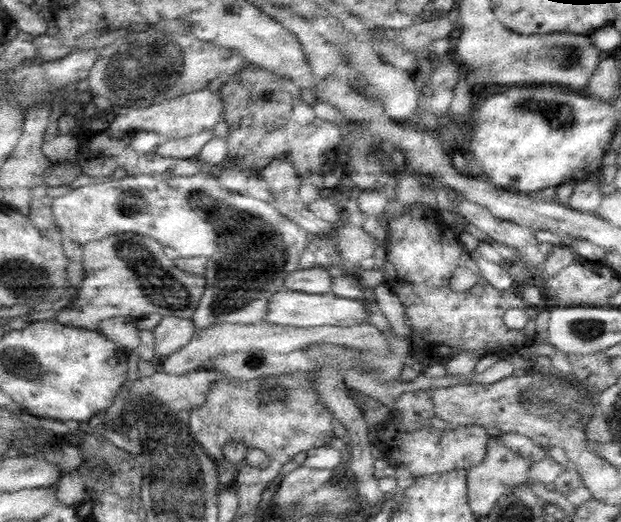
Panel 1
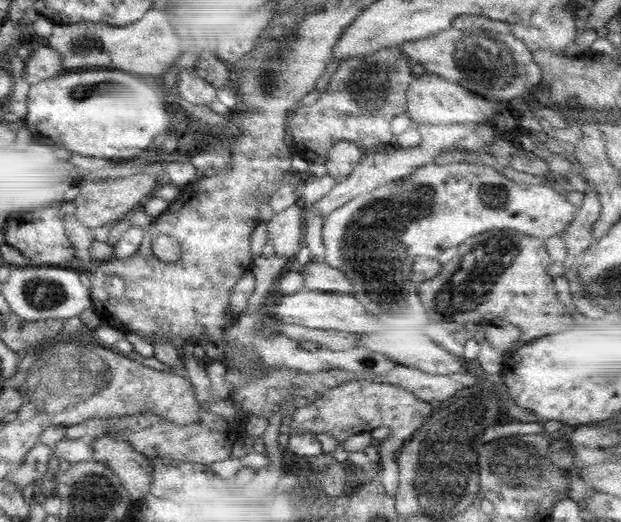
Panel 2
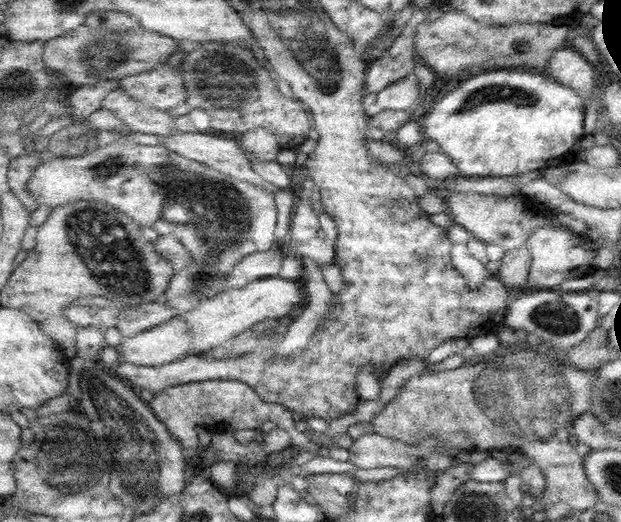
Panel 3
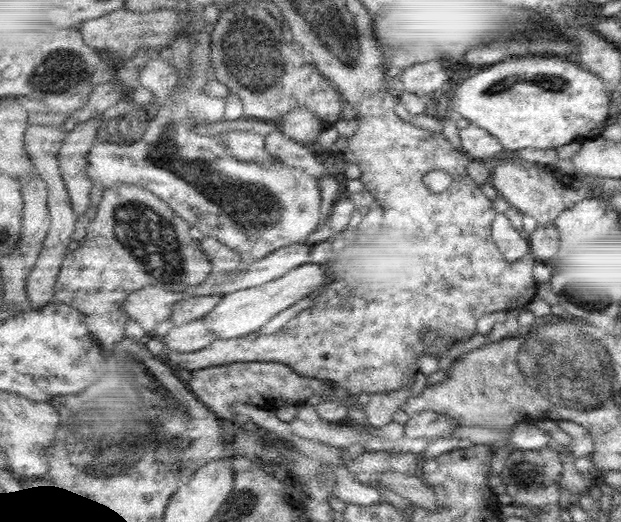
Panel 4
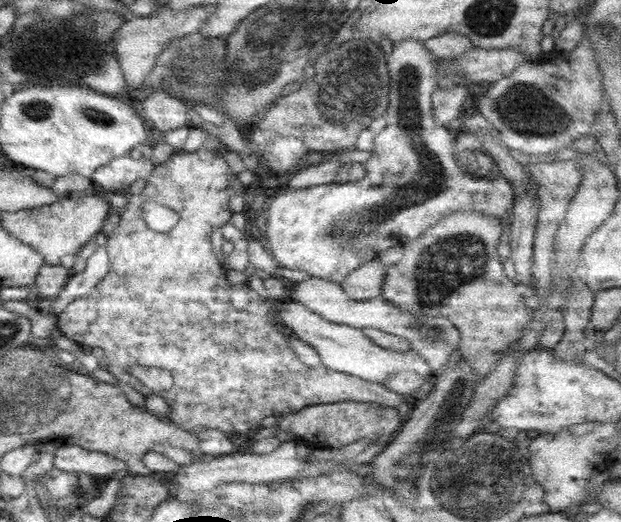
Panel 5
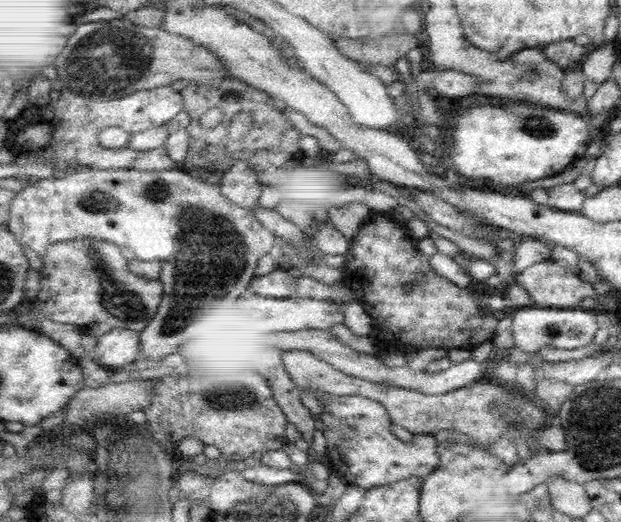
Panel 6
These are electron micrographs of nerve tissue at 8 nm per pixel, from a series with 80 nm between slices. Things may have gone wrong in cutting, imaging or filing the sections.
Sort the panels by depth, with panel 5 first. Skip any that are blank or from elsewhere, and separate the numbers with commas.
5, 4, 3, 2, 1, 6

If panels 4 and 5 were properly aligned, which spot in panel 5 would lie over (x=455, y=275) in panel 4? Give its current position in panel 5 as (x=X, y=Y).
(x=138, y=317)

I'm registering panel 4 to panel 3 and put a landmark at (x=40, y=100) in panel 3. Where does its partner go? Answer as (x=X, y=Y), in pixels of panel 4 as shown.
(x=83, y=83)

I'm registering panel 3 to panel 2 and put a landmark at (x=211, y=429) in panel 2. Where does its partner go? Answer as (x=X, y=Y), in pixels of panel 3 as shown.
(x=367, y=433)

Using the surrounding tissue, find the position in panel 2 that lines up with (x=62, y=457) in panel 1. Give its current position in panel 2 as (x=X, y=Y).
(x=564, y=458)

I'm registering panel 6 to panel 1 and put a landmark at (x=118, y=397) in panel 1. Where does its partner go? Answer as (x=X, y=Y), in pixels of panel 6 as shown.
(x=67, y=401)

